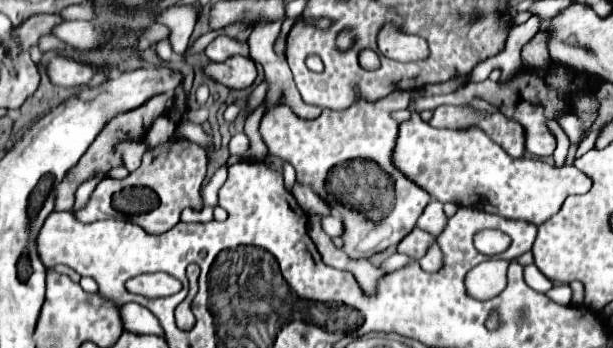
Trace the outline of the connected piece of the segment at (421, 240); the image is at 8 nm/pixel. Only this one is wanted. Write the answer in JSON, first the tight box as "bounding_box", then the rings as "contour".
{"bounding_box":[397,227,435,259],"contour":[[[415,227],[415,229],[397,245],[397,253],[409,255],[411,259],[421,259],[433,241],[435,241],[435,239],[433,239],[429,233],[425,233],[425,231],[421,231],[419,227]]]}

